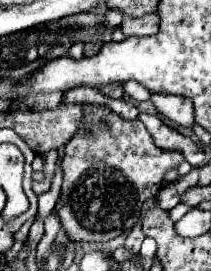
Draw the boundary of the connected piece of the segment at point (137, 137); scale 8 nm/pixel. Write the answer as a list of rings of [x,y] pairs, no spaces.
[[[83,105],[83,121],[81,121],[81,125],[79,125],[75,137],[65,145],[65,157],[61,159],[61,167],[63,167],[65,175],[63,175],[61,195],[59,195],[59,201],[57,201],[57,205],[55,205],[55,211],[59,213],[59,217],[61,217],[61,221],[63,221],[63,227],[65,227],[65,231],[67,231],[67,235],[69,235],[71,239],[75,239],[75,241],[97,241],[97,243],[115,239],[115,237],[119,237],[119,235],[127,235],[127,233],[133,229],[133,225],[139,221],[143,203],[159,193],[165,173],[167,173],[169,169],[177,169],[177,167],[181,165],[181,161],[183,161],[183,155],[181,155],[179,151],[161,151],[159,147],[155,147],[155,145],[151,143],[151,135],[147,133],[145,125],[143,125],[139,119],[127,121],[127,119],[119,117],[117,113],[113,113],[113,111],[107,109],[107,107],[101,107],[101,105]]]

